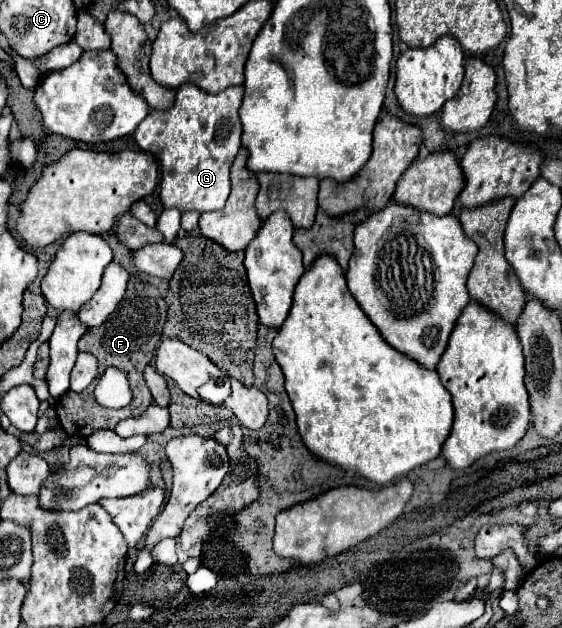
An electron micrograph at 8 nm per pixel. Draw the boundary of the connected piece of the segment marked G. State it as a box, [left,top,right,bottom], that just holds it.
[135,83,243,211]

